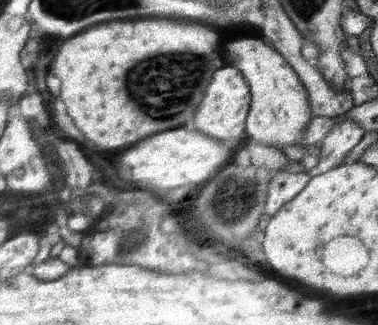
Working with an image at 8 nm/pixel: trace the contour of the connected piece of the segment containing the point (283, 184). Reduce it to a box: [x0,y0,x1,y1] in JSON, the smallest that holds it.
[264,170,312,216]

